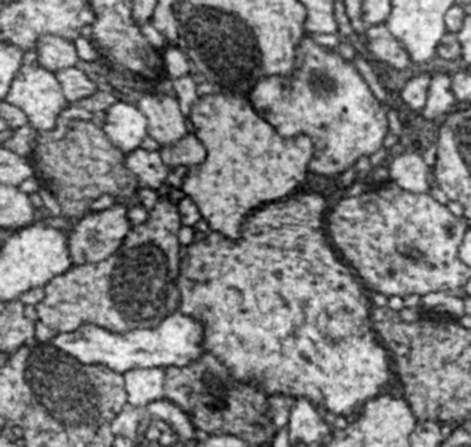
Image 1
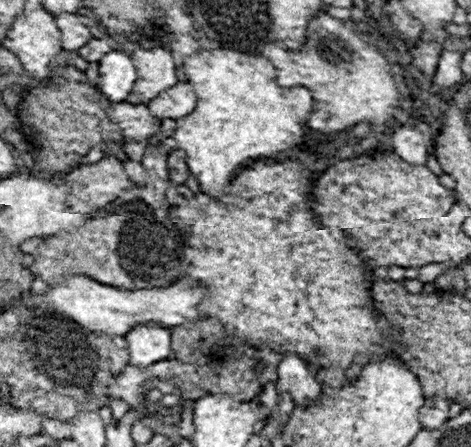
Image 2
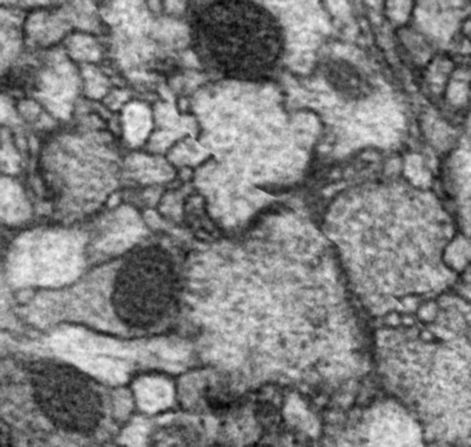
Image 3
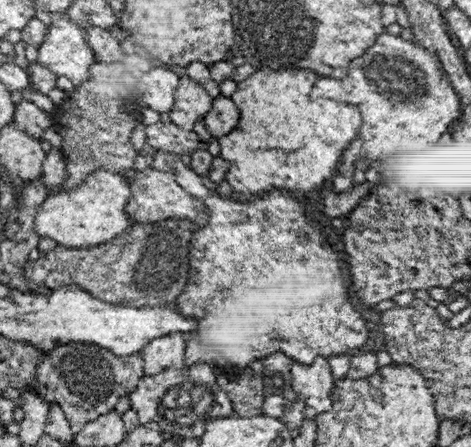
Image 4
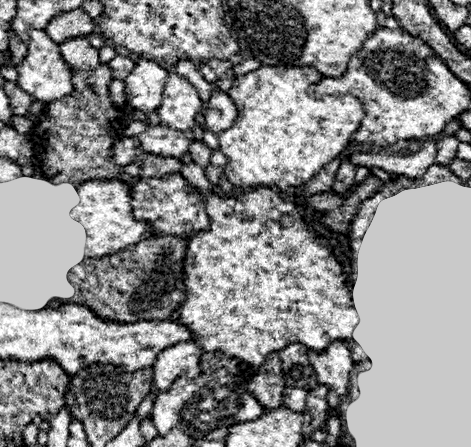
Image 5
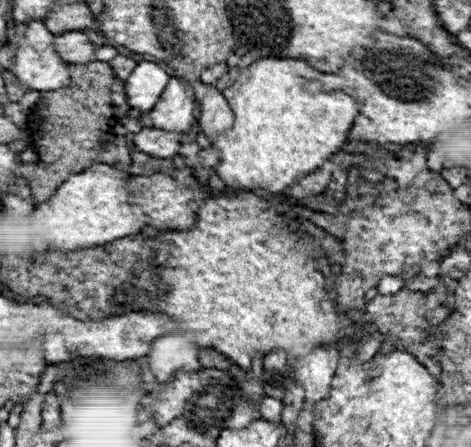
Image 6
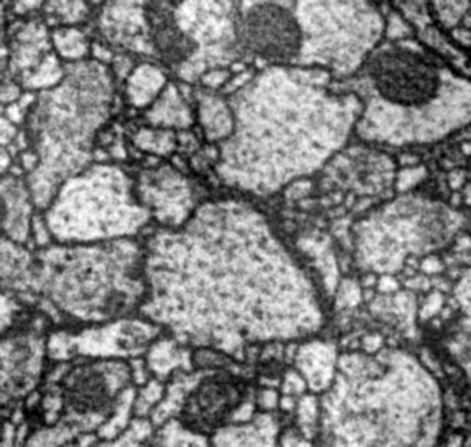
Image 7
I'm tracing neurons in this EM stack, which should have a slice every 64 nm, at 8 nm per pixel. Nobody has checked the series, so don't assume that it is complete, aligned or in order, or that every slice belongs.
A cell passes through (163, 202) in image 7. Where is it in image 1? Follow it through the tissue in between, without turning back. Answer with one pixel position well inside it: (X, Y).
(95, 238)

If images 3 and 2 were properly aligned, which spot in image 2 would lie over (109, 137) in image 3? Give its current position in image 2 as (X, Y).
(89, 89)

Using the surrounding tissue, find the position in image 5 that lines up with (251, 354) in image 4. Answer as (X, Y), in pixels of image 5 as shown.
(267, 351)

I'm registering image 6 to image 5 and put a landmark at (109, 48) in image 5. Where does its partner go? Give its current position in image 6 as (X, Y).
(110, 46)

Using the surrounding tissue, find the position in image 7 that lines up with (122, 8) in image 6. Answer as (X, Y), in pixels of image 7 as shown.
(119, 7)

